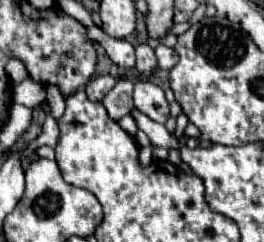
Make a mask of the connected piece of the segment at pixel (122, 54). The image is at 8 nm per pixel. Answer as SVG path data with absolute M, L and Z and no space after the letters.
M85 27L85 35L89 37L91 35L91 41L99 43L107 55L111 57L111 61L119 67L135 67L135 49L129 41L125 39L113 39L109 37L103 29L97 29L97 27Z

